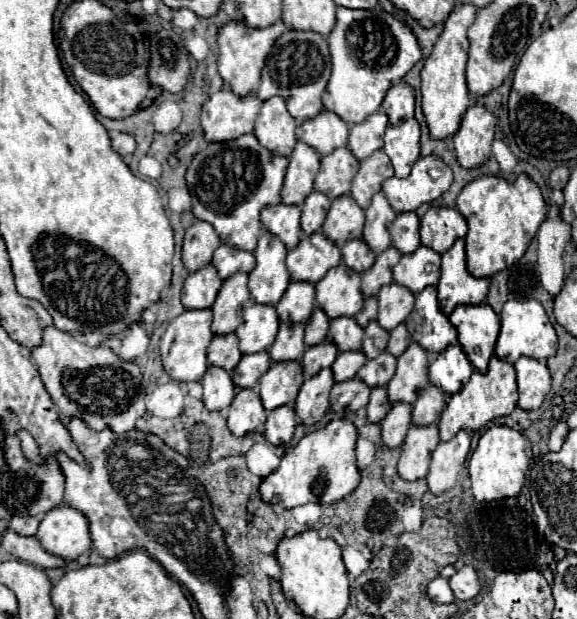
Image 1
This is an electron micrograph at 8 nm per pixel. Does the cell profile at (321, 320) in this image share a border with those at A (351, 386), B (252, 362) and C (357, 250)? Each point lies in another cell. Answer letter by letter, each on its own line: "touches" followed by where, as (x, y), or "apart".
A: apart
B: apart
C: apart

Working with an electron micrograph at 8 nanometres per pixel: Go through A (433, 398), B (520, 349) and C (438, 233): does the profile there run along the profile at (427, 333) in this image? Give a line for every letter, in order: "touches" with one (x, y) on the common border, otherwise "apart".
A: apart
B: apart
C: apart

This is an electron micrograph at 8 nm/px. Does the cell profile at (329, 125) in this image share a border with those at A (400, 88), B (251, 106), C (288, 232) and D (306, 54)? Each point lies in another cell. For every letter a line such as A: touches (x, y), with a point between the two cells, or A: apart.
A: apart
B: apart
C: apart
D: touches (311, 117)

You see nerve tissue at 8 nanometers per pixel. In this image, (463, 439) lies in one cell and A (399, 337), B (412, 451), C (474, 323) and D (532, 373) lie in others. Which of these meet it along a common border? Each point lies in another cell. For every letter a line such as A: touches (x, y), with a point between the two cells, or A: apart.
A: apart
B: touches (431, 459)
C: apart
D: apart

